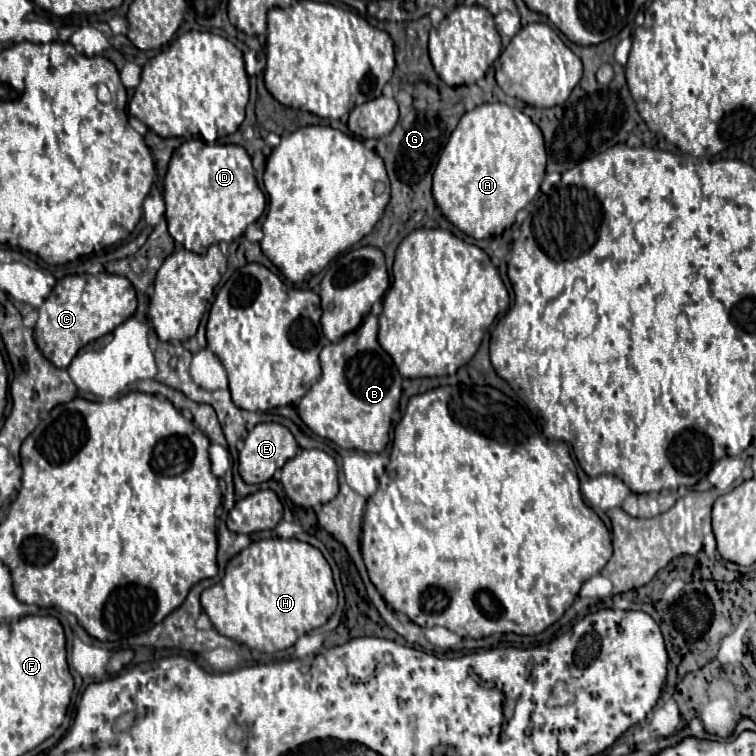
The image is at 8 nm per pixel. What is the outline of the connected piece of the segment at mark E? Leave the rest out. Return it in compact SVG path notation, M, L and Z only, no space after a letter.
M259 423L249 431L245 447L239 453L239 475L245 483L269 481L297 451L299 445L287 427L279 423Z

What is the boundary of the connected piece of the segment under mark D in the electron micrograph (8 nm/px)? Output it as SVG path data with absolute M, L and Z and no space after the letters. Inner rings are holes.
M185 141L169 161L163 195L171 237L195 253L205 253L213 243L231 243L265 211L265 195L255 181L251 157L241 145Z

